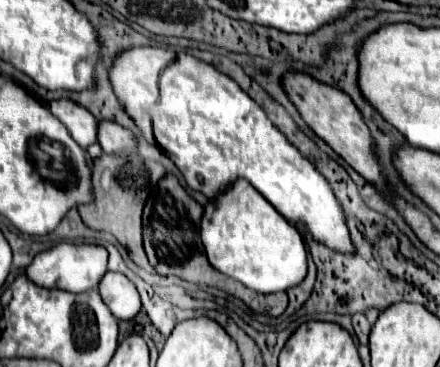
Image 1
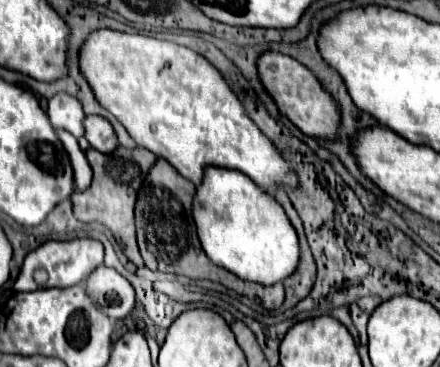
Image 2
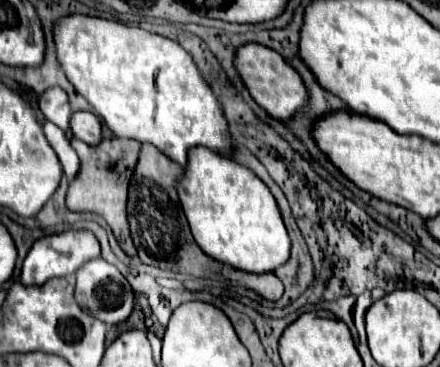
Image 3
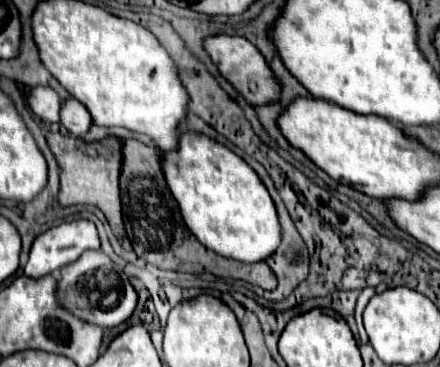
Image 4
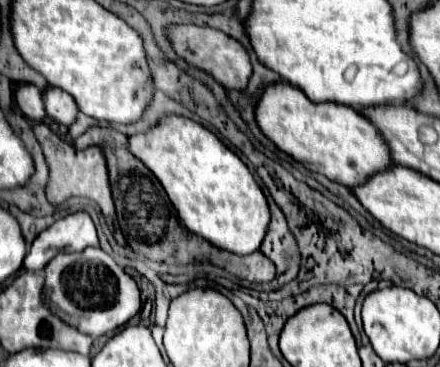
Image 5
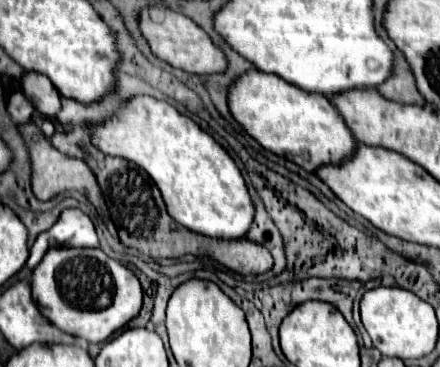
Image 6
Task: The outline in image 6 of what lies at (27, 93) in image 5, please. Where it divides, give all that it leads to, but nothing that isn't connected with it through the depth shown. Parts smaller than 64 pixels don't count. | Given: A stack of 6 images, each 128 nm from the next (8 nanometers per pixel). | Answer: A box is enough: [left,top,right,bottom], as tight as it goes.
[6,92,34,126]

